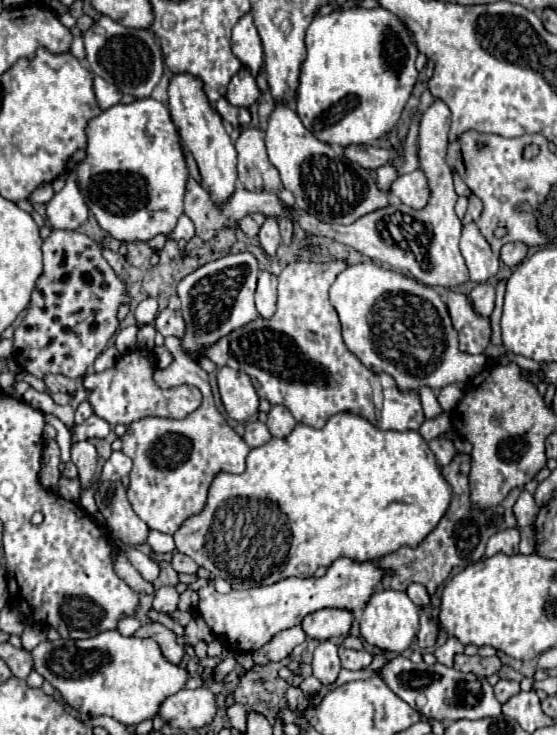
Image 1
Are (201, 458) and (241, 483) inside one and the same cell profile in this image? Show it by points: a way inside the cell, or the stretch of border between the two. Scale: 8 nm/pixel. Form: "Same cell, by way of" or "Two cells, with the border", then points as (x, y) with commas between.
Two cells, with the border (190, 516), (200, 513), (204, 509), (208, 488), (218, 472), (229, 472), (232, 474), (242, 474), (244, 472), (246, 456), (248, 456), (251, 449)

